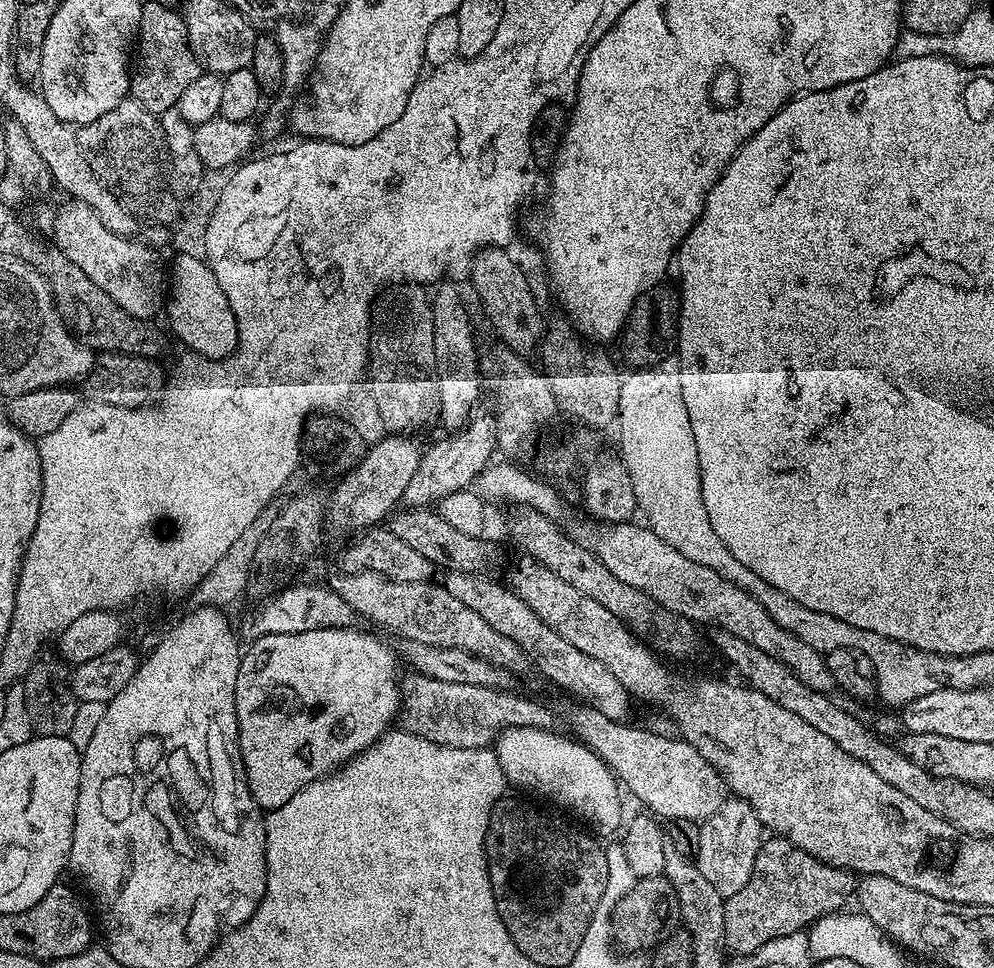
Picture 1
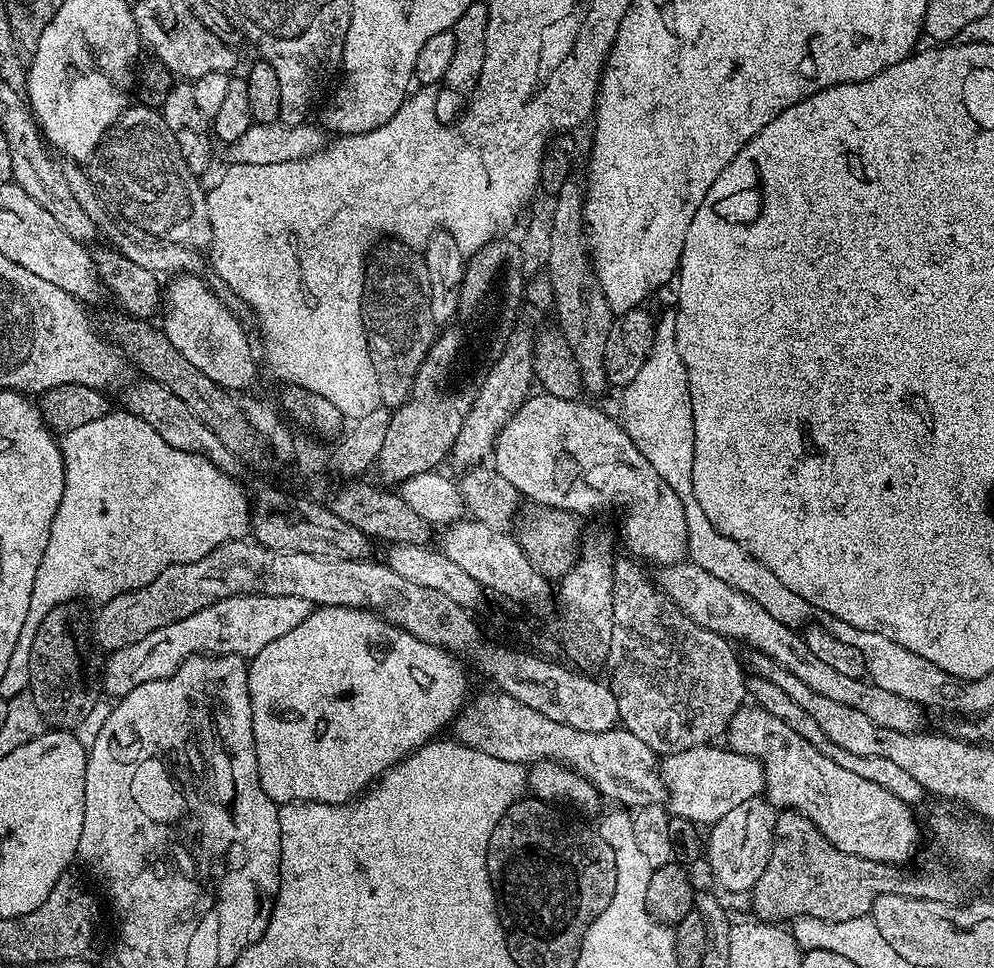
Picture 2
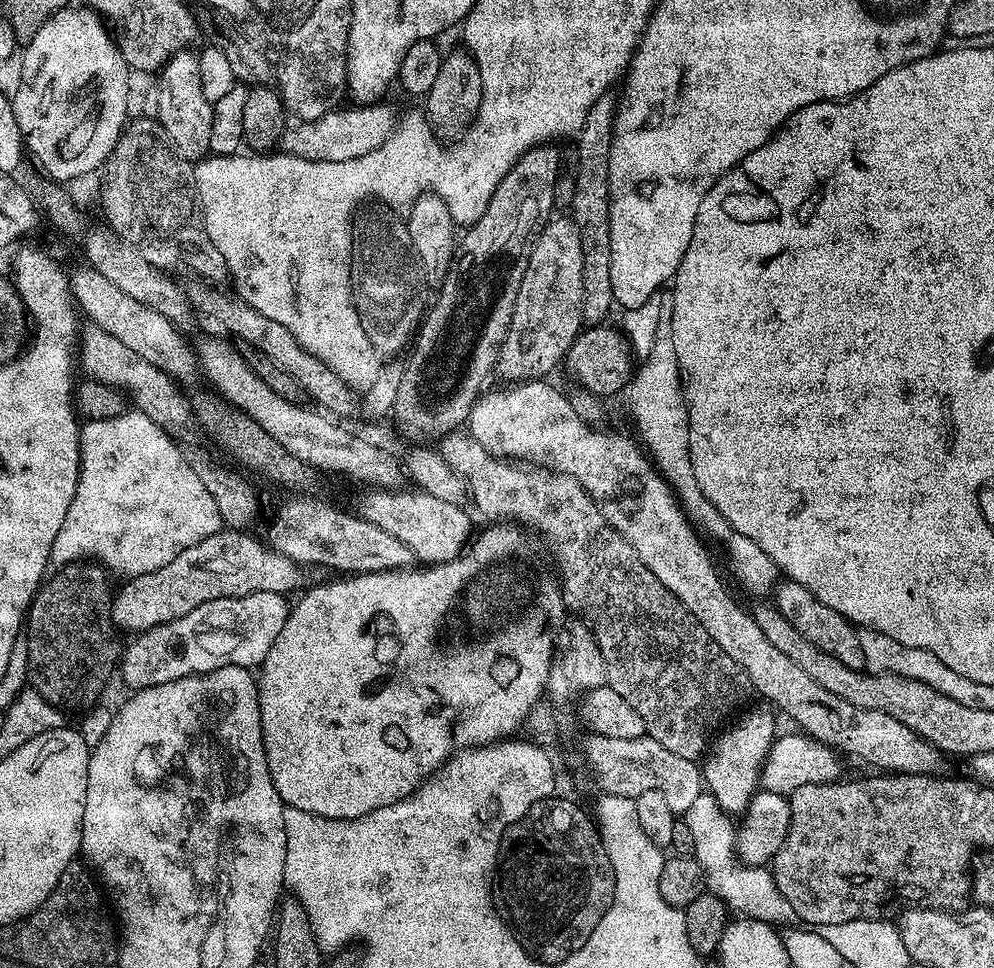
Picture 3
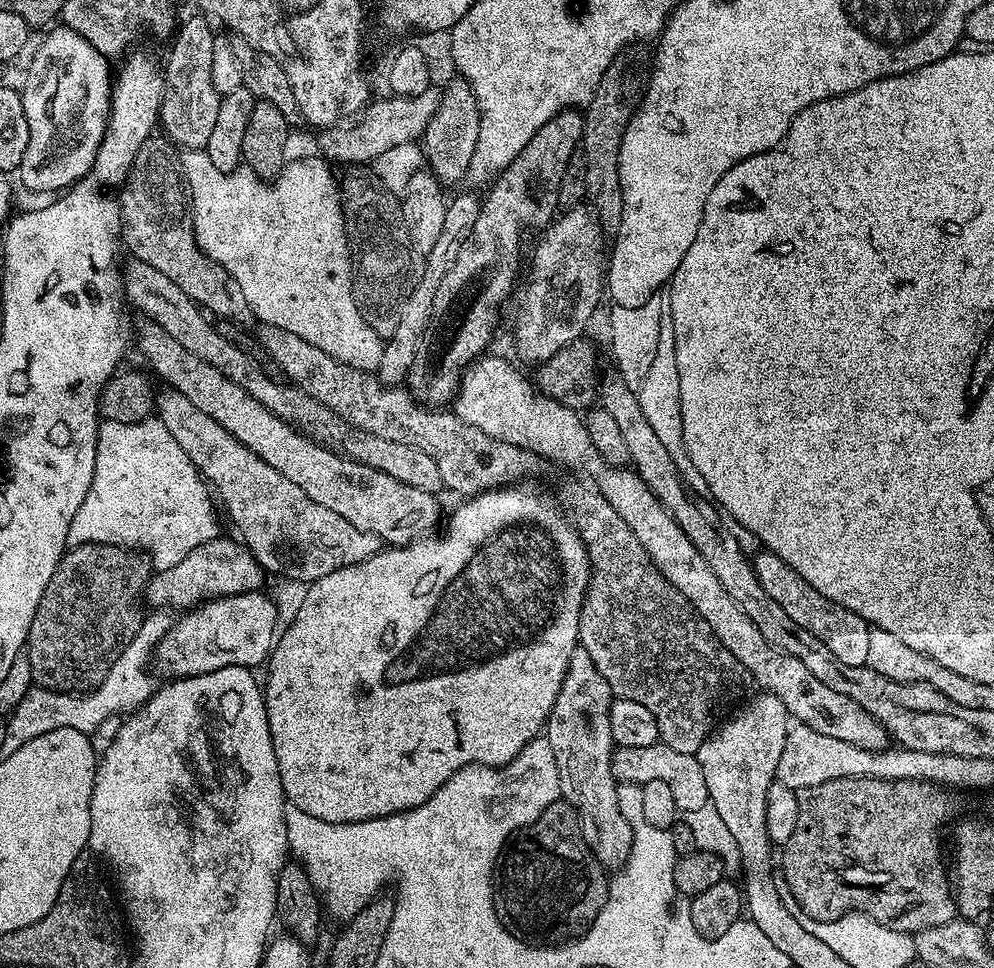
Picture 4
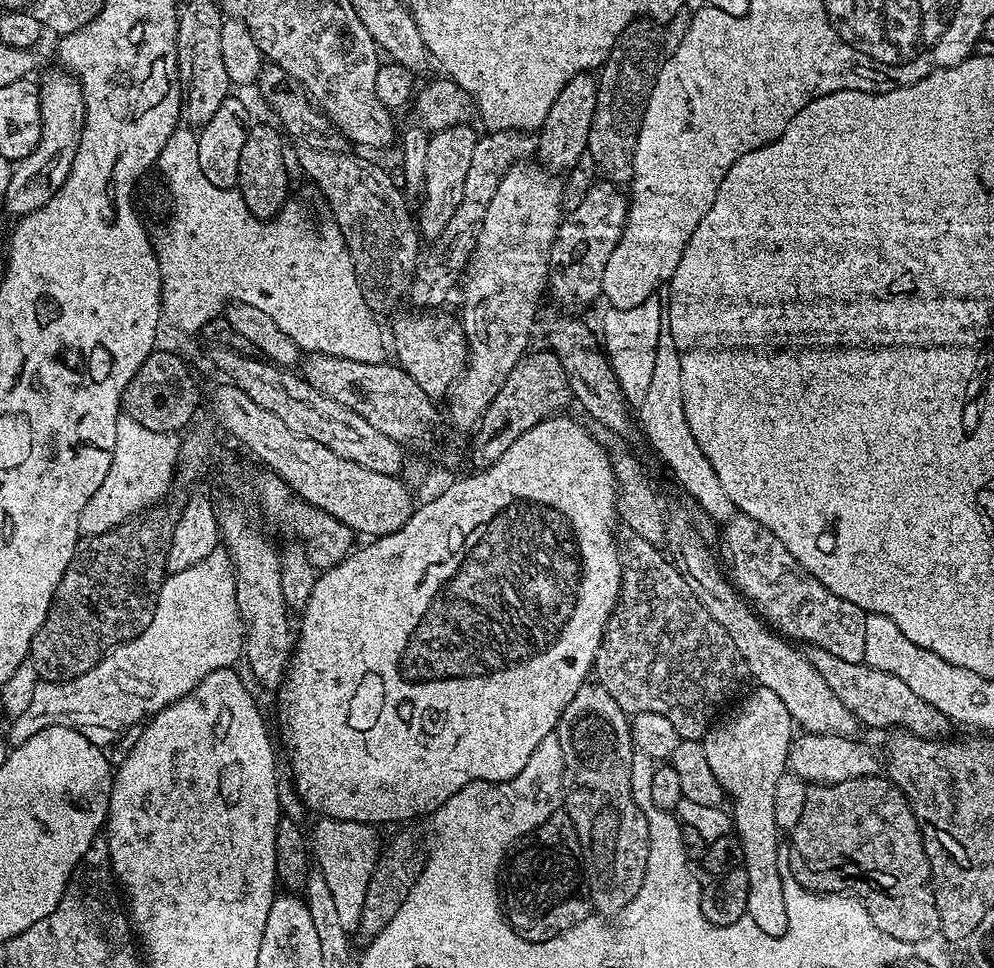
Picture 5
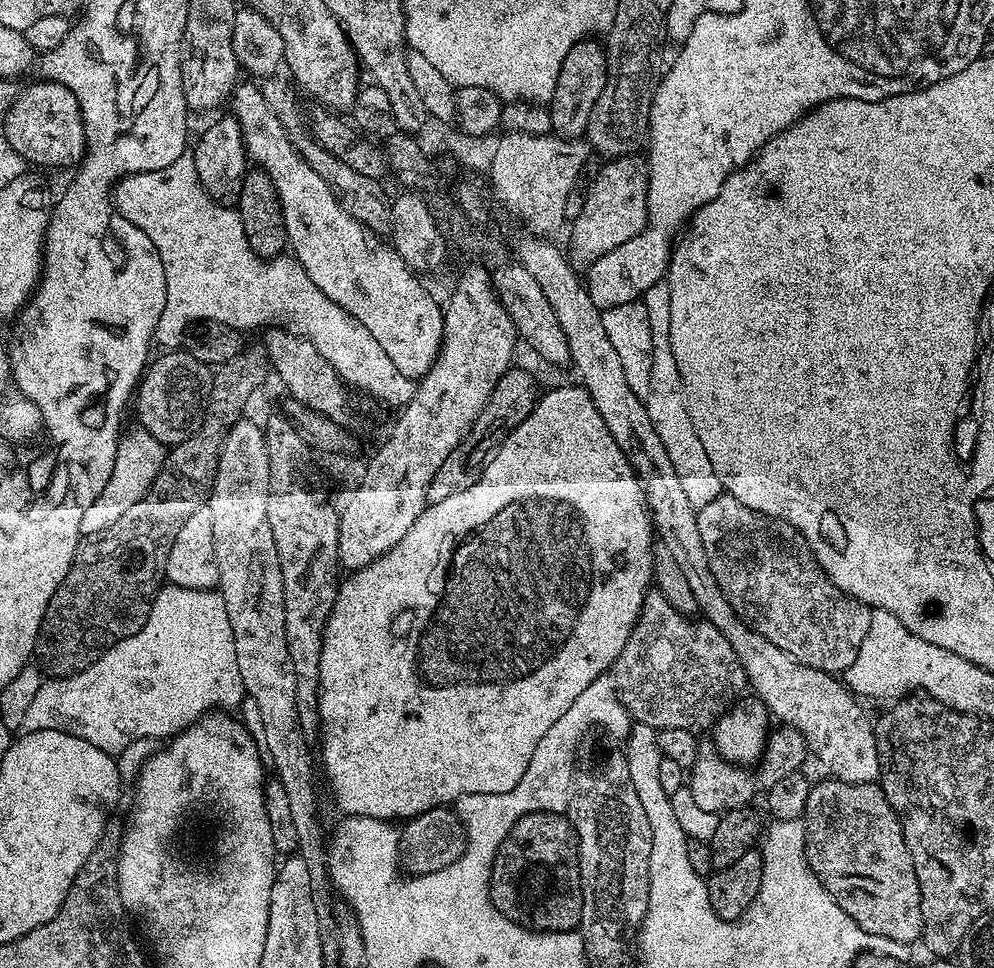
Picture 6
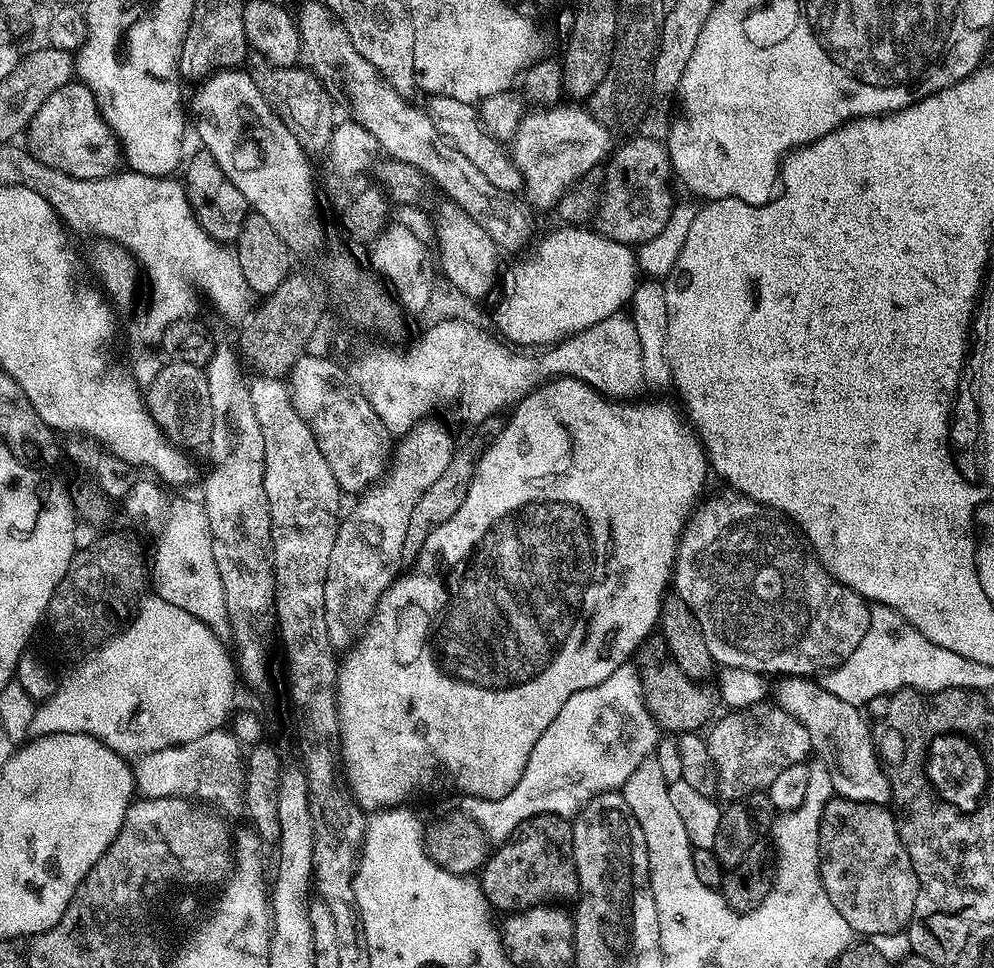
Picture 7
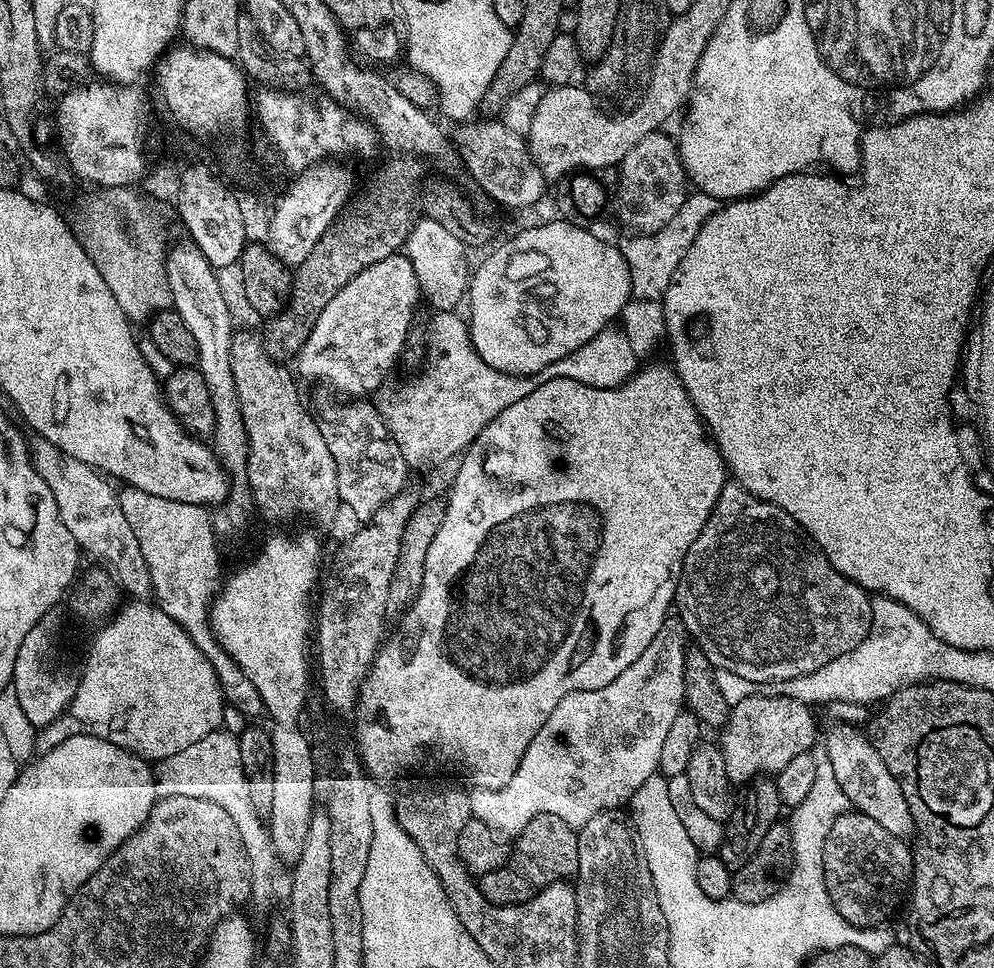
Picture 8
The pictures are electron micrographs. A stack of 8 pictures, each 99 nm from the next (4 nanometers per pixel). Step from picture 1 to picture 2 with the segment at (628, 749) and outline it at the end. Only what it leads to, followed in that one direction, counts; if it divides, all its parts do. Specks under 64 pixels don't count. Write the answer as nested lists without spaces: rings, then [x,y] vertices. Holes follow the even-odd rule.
[[[703,744],[685,752],[678,752],[673,756],[663,757],[660,764],[660,775],[664,777],[666,807],[669,813],[686,818],[697,826],[717,824],[719,820],[726,818],[726,814],[730,814],[730,810],[734,810],[734,806],[761,795],[764,790],[764,768],[754,757],[738,754],[724,746],[721,746],[721,748],[712,747]]]

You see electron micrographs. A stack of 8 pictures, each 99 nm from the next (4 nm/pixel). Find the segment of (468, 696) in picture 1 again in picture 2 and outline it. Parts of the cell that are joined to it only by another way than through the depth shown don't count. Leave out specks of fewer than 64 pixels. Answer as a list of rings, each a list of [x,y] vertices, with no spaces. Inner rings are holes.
[[[491,691],[480,692],[477,696],[475,693],[456,715],[454,736],[459,743],[515,764],[561,762],[587,777],[605,801],[613,800],[613,805],[628,810],[665,803],[664,777],[660,775],[656,753],[642,742],[642,738],[630,734],[627,728],[617,726],[605,732],[574,730],[574,726],[554,722],[554,718],[546,718],[546,714],[530,710],[530,706],[522,706],[522,702],[510,698],[510,694]]]

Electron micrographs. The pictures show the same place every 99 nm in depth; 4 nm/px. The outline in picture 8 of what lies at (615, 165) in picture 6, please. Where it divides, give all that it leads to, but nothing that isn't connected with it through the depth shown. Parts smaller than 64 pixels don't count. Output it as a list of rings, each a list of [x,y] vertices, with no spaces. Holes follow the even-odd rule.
[[[661,130],[646,134],[646,138],[642,138],[642,142],[635,144],[630,154],[626,154],[626,158],[622,158],[618,165],[618,179],[614,189],[614,212],[615,215],[620,215],[621,222],[633,233],[660,230],[681,209],[690,193],[690,181],[680,161],[677,141],[673,137],[671,140],[666,133],[667,131]]]

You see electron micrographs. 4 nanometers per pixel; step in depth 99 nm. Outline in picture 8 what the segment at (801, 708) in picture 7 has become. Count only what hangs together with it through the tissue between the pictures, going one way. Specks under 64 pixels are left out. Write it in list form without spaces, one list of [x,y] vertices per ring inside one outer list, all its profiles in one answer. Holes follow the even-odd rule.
[[[832,724],[825,736],[823,733],[822,743],[830,754],[834,778],[838,778],[838,786],[842,786],[849,805],[855,811],[874,818],[874,822],[890,830],[890,834],[908,838],[914,832],[914,821],[906,802],[906,794],[902,794],[900,782],[894,778],[894,774],[890,774],[871,739],[865,733],[863,736],[852,724]]]

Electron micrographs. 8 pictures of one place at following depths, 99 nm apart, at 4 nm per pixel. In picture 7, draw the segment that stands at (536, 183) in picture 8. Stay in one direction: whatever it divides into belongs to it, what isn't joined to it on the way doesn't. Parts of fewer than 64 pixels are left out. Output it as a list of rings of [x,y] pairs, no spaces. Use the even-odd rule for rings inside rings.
[[[432,94],[427,97],[426,111],[430,122],[452,143],[467,160],[476,167],[494,186],[513,194],[519,193],[523,184],[518,166],[512,161],[509,149],[501,141],[495,140],[480,124],[479,111],[466,102],[458,102],[458,98]]]

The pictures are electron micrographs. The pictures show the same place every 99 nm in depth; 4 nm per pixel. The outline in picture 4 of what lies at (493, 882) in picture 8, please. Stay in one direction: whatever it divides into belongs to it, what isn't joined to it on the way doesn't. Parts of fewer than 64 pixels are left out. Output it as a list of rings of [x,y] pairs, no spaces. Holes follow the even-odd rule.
[[[561,798],[533,824],[509,836],[494,880],[496,913],[520,939],[537,946],[556,946],[579,937],[595,920],[608,898],[609,877],[580,829],[578,814]]]

